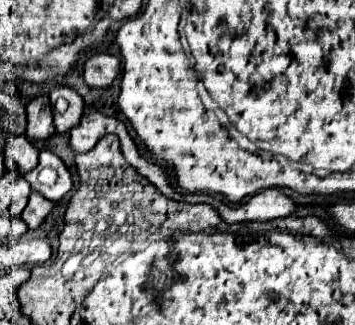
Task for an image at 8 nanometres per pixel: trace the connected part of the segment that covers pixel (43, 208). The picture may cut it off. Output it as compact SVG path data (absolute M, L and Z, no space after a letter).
M30 193L28 205L26 205L26 209L22 211L20 217L26 221L26 225L30 229L38 229L44 223L46 215L52 211L52 207L54 207L54 203L50 203L50 199L44 199L38 193Z

